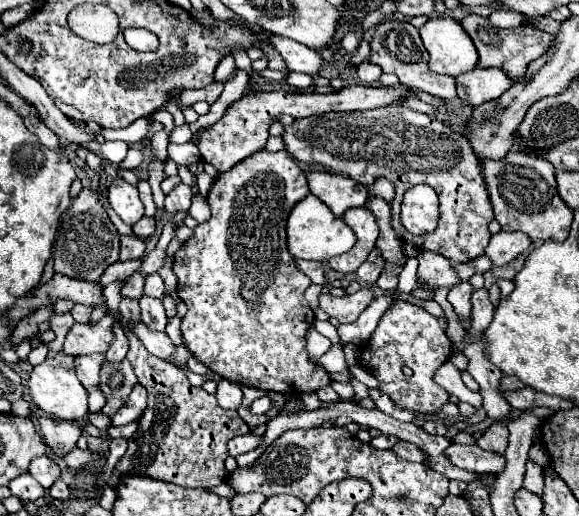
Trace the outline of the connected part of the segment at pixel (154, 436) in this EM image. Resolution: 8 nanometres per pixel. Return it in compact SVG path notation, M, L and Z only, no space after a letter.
M125 328L125 334L129 338L127 360L133 364L139 382L147 388L149 404L141 416L137 432L129 438L125 456L115 466L111 486L115 488L123 474L143 474L187 488L213 488L223 484L229 476L225 470L225 458L229 456L227 442L239 434L247 434L249 426L235 410L223 410L213 394L191 386L179 368L147 354L129 328Z

